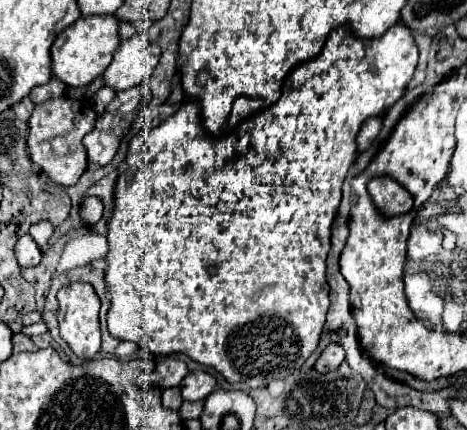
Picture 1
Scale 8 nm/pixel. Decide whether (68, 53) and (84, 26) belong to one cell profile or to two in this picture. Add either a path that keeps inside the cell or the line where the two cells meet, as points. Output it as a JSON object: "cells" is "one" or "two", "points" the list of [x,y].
{"cells":"one","points":[[76,40]]}

